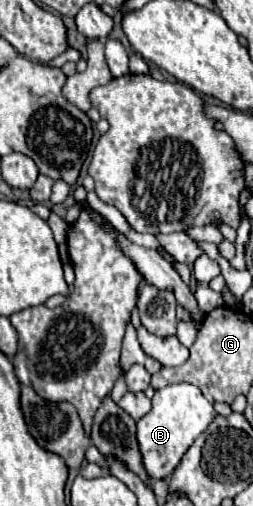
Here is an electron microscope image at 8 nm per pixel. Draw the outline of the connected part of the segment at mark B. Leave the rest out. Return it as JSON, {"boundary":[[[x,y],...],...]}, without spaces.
{"boundary":[[[173,383],[157,389],[153,395],[151,411],[137,421],[137,441],[149,477],[167,479],[173,473],[173,467],[177,467],[181,461],[181,455],[209,427],[213,417],[215,409],[203,397],[199,387],[191,383]]]}

